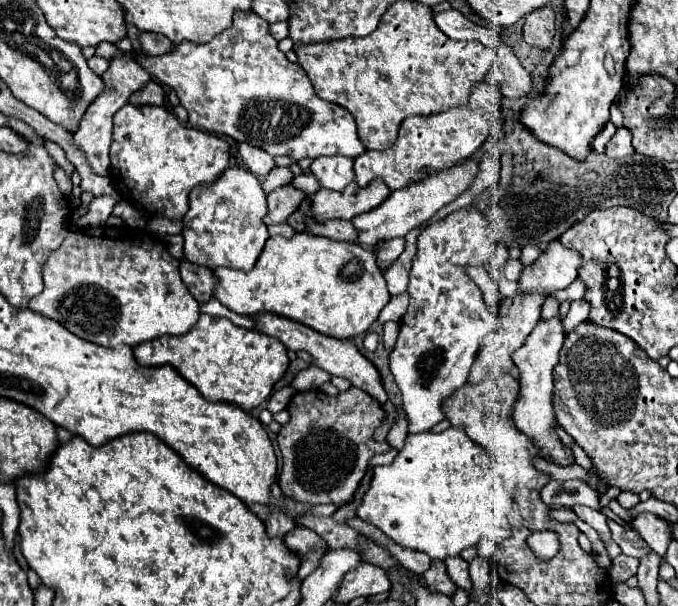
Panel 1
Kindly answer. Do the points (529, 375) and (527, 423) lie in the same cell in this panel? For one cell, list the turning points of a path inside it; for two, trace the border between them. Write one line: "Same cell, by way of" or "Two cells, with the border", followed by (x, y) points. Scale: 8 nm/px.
Same cell, by way of (529, 400)

